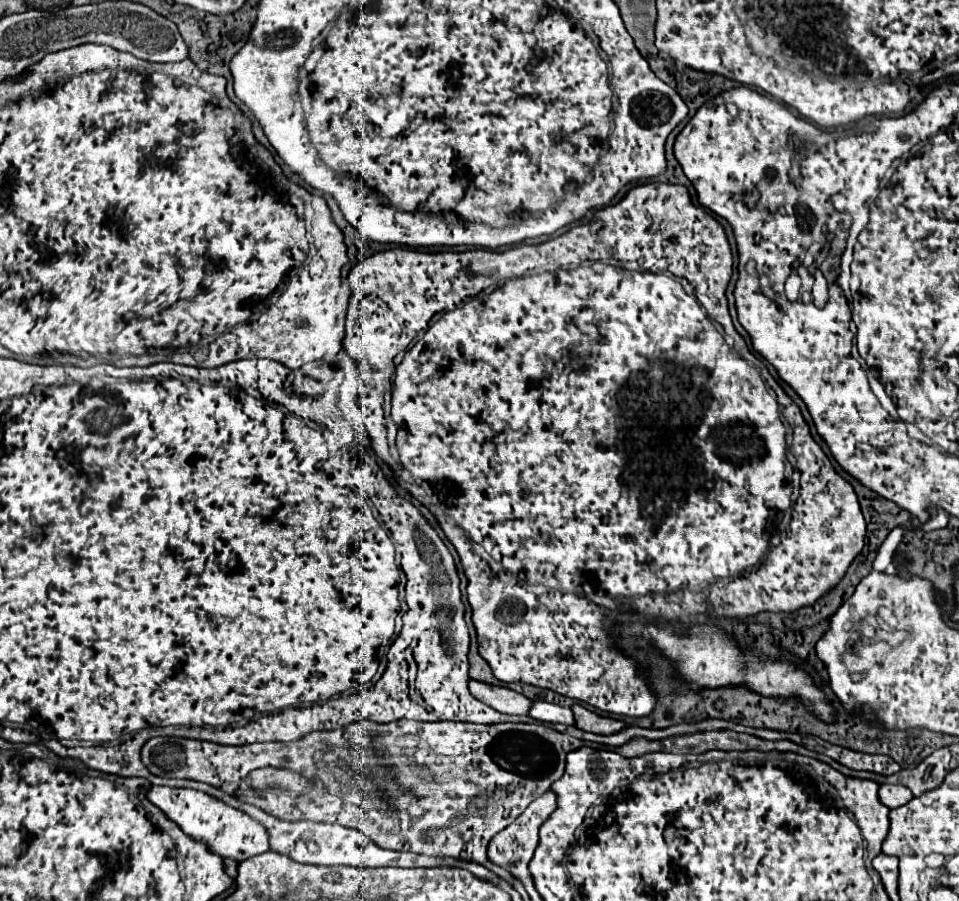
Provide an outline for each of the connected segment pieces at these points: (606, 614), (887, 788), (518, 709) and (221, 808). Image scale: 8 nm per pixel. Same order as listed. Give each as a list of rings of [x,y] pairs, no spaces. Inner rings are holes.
[[[646,183],[646,185],[636,185],[636,187],[632,187],[632,189],[630,189],[630,191],[628,191],[628,193],[626,193],[626,195],[624,195],[624,199],[622,199],[622,201],[620,201],[620,203],[616,203],[616,205],[608,205],[608,207],[604,207],[604,209],[600,209],[600,211],[598,211],[598,213],[596,213],[596,215],[594,215],[594,221],[592,221],[592,223],[586,223],[586,225],[576,225],[576,227],[572,227],[572,229],[570,229],[570,231],[566,231],[566,233],[564,233],[564,235],[560,235],[560,237],[556,237],[556,239],[550,239],[550,241],[546,241],[546,243],[540,243],[540,245],[524,245],[524,243],[522,243],[522,245],[517,245],[517,244],[521,244],[521,243],[516,243],[516,247],[511,247],[511,246],[515,246],[515,245],[504,245],[504,247],[510,247],[510,249],[506,249],[506,251],[502,251],[502,253],[496,253],[496,251],[488,251],[488,249],[474,249],[474,251],[464,251],[464,253],[454,253],[454,251],[442,251],[442,253],[430,253],[430,251],[416,251],[416,249],[402,249],[402,247],[398,247],[398,249],[388,249],[388,251],[380,251],[380,253],[374,253],[374,255],[372,255],[372,257],[368,257],[368,259],[366,259],[366,261],[362,261],[362,263],[358,263],[358,265],[356,265],[356,267],[354,267],[354,269],[352,269],[352,271],[350,271],[350,275],[348,275],[348,279],[350,279],[350,287],[352,287],[352,297],[350,297],[350,309],[348,309],[348,317],[346,317],[346,337],[344,337],[344,341],[342,341],[342,345],[344,345],[344,351],[346,351],[346,353],[348,353],[348,355],[350,355],[350,357],[352,357],[352,359],[354,359],[354,361],[356,361],[356,363],[358,363],[358,365],[360,365],[360,371],[362,371],[362,375],[370,375],[370,373],[374,373],[374,371],[380,371],[380,373],[386,373],[386,371],[388,371],[388,369],[392,369],[392,373],[394,373],[394,364],[395,364],[395,365],[396,365],[396,366],[397,366],[397,365],[398,365],[398,367],[396,367],[396,381],[394,381],[394,387],[392,387],[392,419],[394,419],[394,422],[393,422],[393,421],[392,421],[392,420],[391,420],[391,419],[389,419],[389,416],[390,416],[390,410],[391,410],[391,391],[387,391],[387,392],[386,392],[386,393],[385,393],[385,395],[384,395],[384,414],[385,414],[385,419],[386,419],[386,423],[387,423],[387,432],[388,432],[388,435],[387,435],[387,438],[388,438],[388,442],[389,442],[389,452],[390,452],[390,454],[391,454],[391,457],[392,457],[392,458],[395,458],[395,460],[398,460],[398,457],[399,457],[399,456],[398,456],[398,451],[400,451],[400,461],[402,461],[402,465],[404,465],[404,469],[408,469],[408,471],[410,471],[410,473],[412,473],[412,476],[411,476],[411,475],[410,475],[410,474],[409,474],[409,473],[406,473],[406,472],[403,472],[403,473],[402,473],[402,472],[401,472],[401,473],[399,473],[399,476],[398,476],[398,480],[399,480],[399,482],[400,482],[400,485],[401,485],[401,486],[402,486],[402,487],[403,487],[403,488],[405,488],[405,489],[406,489],[406,490],[409,490],[409,492],[410,492],[410,493],[411,493],[411,494],[412,494],[412,496],[413,496],[413,497],[415,497],[415,498],[421,498],[421,497],[424,497],[424,496],[425,496],[425,495],[428,495],[428,499],[430,499],[430,509],[432,509],[432,511],[434,511],[434,515],[436,515],[436,519],[438,519],[438,523],[440,523],[440,527],[442,527],[442,531],[444,531],[444,533],[446,533],[446,537],[448,537],[448,539],[450,539],[450,541],[452,541],[452,545],[454,545],[454,547],[456,547],[456,551],[458,551],[458,555],[460,555],[460,561],[462,561],[462,567],[464,567],[464,573],[466,573],[466,577],[468,577],[468,601],[470,601],[470,607],[472,607],[472,621],[474,621],[474,625],[476,625],[476,633],[478,633],[478,643],[480,643],[480,655],[482,655],[482,657],[484,657],[484,659],[486,659],[486,661],[488,661],[488,665],[490,665],[490,667],[492,667],[492,673],[494,673],[494,677],[496,677],[496,679],[498,679],[498,681],[504,681],[504,683],[512,683],[512,681],[520,681],[520,683],[528,683],[528,685],[536,685],[536,687],[542,687],[542,689],[552,689],[552,691],[556,691],[556,693],[560,693],[560,695],[564,695],[564,697],[570,697],[570,699],[576,699],[576,701],[582,701],[582,703],[586,703],[586,705],[592,705],[592,707],[596,707],[596,709],[600,709],[600,711],[606,711],[606,713],[614,713],[614,715],[628,715],[628,717],[644,717],[644,715],[648,715],[648,713],[652,713],[652,709],[654,709],[654,703],[656,703],[656,697],[654,697],[654,695],[652,695],[652,691],[650,691],[650,687],[648,687],[648,685],[646,685],[646,681],[644,681],[644,677],[642,677],[642,671],[640,671],[640,669],[638,669],[638,667],[636,667],[636,663],[634,663],[634,661],[632,661],[632,659],[628,659],[628,657],[624,657],[624,655],[622,655],[622,653],[620,653],[620,651],[616,651],[616,647],[614,647],[614,643],[612,643],[612,639],[610,639],[610,627],[612,627],[612,625],[614,625],[614,617],[616,617],[616,615],[618,615],[618,613],[620,613],[620,611],[622,611],[622,609],[620,609],[620,607],[630,607],[630,609],[634,609],[634,611],[638,611],[638,613],[642,613],[642,615],[654,615],[654,617],[676,617],[676,619],[680,619],[680,617],[682,617],[682,615],[690,615],[690,613],[716,613],[716,615],[728,615],[728,617],[748,617],[748,615],[754,615],[754,613],[760,613],[760,611],[796,611],[796,609],[800,609],[800,607],[804,607],[804,605],[812,605],[812,603],[814,603],[814,601],[816,601],[816,599],[820,599],[820,597],[822,597],[822,595],[824,595],[824,593],[826,593],[826,591],[830,591],[830,589],[832,589],[832,587],[834,587],[834,585],[836,585],[836,583],[838,583],[838,581],[840,581],[840,579],[842,579],[842,577],[844,577],[844,573],[846,573],[846,569],[848,569],[848,567],[850,567],[850,563],[852,563],[852,561],[854,561],[854,557],[856,557],[856,555],[858,555],[858,553],[860,553],[860,551],[862,551],[862,547],[864,547],[864,535],[866,535],[866,523],[864,523],[864,517],[862,517],[862,511],[860,511],[860,505],[858,505],[858,499],[856,499],[856,497],[854,497],[854,501],[850,501],[850,493],[854,493],[854,487],[852,487],[852,485],[850,485],[850,483],[848,483],[848,481],[846,481],[846,479],[842,479],[842,477],[840,477],[840,475],[838,475],[838,473],[836,473],[836,471],[834,471],[834,467],[832,467],[832,463],[830,463],[830,459],[828,459],[828,457],[826,457],[826,455],[824,455],[824,453],[822,453],[822,449],[820,449],[820,445],[818,445],[818,443],[816,443],[816,441],[814,441],[814,439],[812,439],[812,435],[810,435],[810,429],[808,429],[808,425],[806,425],[806,421],[804,421],[804,419],[802,419],[802,415],[800,415],[800,409],[798,409],[798,405],[796,405],[796,403],[794,403],[794,401],[792,401],[792,399],[790,399],[790,397],[788,397],[788,395],[786,395],[786,393],[784,393],[784,391],[782,391],[782,387],[780,387],[780,385],[778,385],[778,383],[776,383],[776,381],[774,381],[774,379],[772,379],[772,377],[770,377],[770,373],[768,373],[768,371],[766,371],[766,367],[762,367],[762,377],[764,377],[764,379],[766,379],[766,383],[768,383],[768,385],[770,385],[770,387],[772,387],[772,389],[774,389],[774,391],[776,391],[776,395],[778,395],[778,399],[780,399],[780,405],[782,405],[782,417],[784,417],[784,421],[786,421],[786,423],[788,423],[788,425],[790,425],[790,427],[792,427],[792,445],[790,445],[790,451],[792,451],[792,455],[794,455],[794,457],[796,457],[796,469],[798,469],[798,471],[800,471],[800,475],[802,475],[802,481],[800,481],[800,495],[798,495],[798,499],[796,499],[796,503],[794,503],[794,507],[792,507],[792,509],[794,509],[794,511],[792,511],[792,519],[790,519],[790,523],[788,523],[788,527],[784,527],[784,531],[792,531],[792,533],[794,533],[794,535],[792,535],[792,539],[780,539],[780,537],[778,537],[778,533],[780,533],[780,525],[782,525],[782,519],[784,519],[784,515],[786,515],[786,511],[788,511],[788,507],[790,507],[790,505],[792,505],[792,501],[790,501],[790,497],[792,497],[792,481],[790,481],[790,477],[792,477],[792,465],[790,465],[790,463],[788,463],[788,461],[786,461],[786,455],[784,455],[784,449],[786,449],[786,441],[784,441],[784,437],[786,437],[786,429],[784,429],[784,425],[782,425],[782,419],[780,419],[780,405],[778,405],[778,401],[776,401],[776,397],[774,397],[774,395],[770,395],[770,393],[768,393],[768,391],[766,391],[766,387],[764,387],[764,381],[762,381],[762,377],[761,377],[761,376],[760,376],[760,373],[758,373],[758,371],[756,371],[756,367],[752,367],[752,365],[750,365],[750,363],[748,363],[748,361],[744,361],[744,359],[742,359],[742,357],[740,357],[740,355],[738,355],[738,353],[736,353],[736,351],[734,351],[734,349],[730,349],[730,347],[728,347],[728,345],[726,345],[726,341],[724,341],[724,337],[722,337],[722,335],[720,335],[720,333],[718,333],[718,331],[716,331],[716,327],[714,327],[714,325],[712,325],[712,321],[710,321],[710,317],[712,317],[712,319],[730,319],[730,313],[728,313],[728,301],[726,301],[726,295],[724,295],[724,291],[726,291],[726,287],[728,287],[728,281],[730,281],[730,277],[732,277],[732,251],[730,251],[730,243],[728,243],[728,237],[726,237],[726,233],[724,233],[724,227],[722,227],[722,225],[720,225],[720,221],[718,221],[718,219],[716,219],[716,217],[714,217],[714,215],[712,215],[712,213],[708,213],[708,211],[706,211],[706,209],[702,209],[702,207],[696,207],[696,205],[694,205],[694,203],[692,203],[692,199],[690,199],[690,193],[688,193],[688,189],[686,189],[686,187],[684,187],[684,185],[670,185],[670,183]],[[614,261],[624,261],[624,263],[632,263],[632,261],[634,261],[634,263],[638,263],[638,265],[640,265],[640,267],[642,267],[642,269],[638,269],[638,267],[636,267],[636,269],[626,269],[626,265],[614,265]],[[664,271],[668,271],[668,273],[672,273],[672,275],[674,275],[674,277],[682,277],[682,279],[686,279],[686,281],[688,281],[688,283],[690,283],[690,285],[692,285],[692,289],[694,289],[694,295],[696,295],[696,299],[698,299],[698,301],[696,301],[696,299],[694,299],[694,297],[690,297],[690,295],[686,295],[686,293],[684,293],[684,289],[682,289],[682,285],[680,285],[680,283],[678,283],[678,281],[674,281],[674,279],[672,279],[672,275],[668,275],[668,273],[664,273]],[[426,327],[428,327],[428,331],[426,331],[426,333],[425,333],[425,331],[423,331],[423,332],[422,332],[422,333],[421,333],[421,334],[420,334],[420,336],[419,336],[419,340],[420,340],[420,341],[418,341],[418,343],[416,343],[416,345],[414,345],[414,347],[412,347],[412,349],[410,349],[410,351],[408,351],[408,353],[406,353],[406,357],[404,357],[404,354],[403,354],[403,353],[400,353],[400,351],[404,351],[404,349],[406,349],[406,347],[408,347],[408,345],[410,345],[410,343],[412,343],[412,341],[414,341],[414,339],[416,339],[416,335],[418,335],[418,331],[422,331],[422,329],[426,329]],[[408,377],[428,377],[428,379],[426,379],[426,381],[428,381],[428,385],[424,385],[424,383],[422,383],[422,385],[414,385],[414,379],[408,379]],[[838,489],[846,489],[846,497],[842,497],[842,493],[838,493]]]
[[[880,785],[880,791],[878,791],[878,799],[888,807],[888,809],[894,809],[894,807],[902,807],[906,805],[914,795],[910,793],[910,789],[906,789],[904,785]]]
[[[474,679],[470,681],[470,693],[482,703],[490,705],[492,709],[500,713],[508,713],[508,715],[528,715],[530,705],[532,705],[532,701],[524,697],[522,693],[516,693],[506,687],[494,687],[494,685],[490,687]]]
[[[152,787],[148,793],[150,801],[160,807],[174,823],[180,825],[180,829],[190,835],[196,841],[204,841],[214,853],[218,853],[224,859],[236,859],[238,863],[244,859],[250,859],[252,855],[266,853],[270,849],[268,845],[268,831],[266,827],[246,815],[244,811],[238,811],[224,801],[210,797],[204,791],[194,789],[172,789],[172,787]]]

